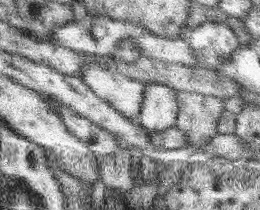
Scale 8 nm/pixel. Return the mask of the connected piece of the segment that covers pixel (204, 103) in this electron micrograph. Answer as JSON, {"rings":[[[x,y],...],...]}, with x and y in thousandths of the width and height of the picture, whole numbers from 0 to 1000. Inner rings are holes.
{"rings":[[[677,433],[685,552],[669,610],[712,633],[719,700],[765,705],[804,690],[835,652],[835,581],[862,529],[854,467]]]}

